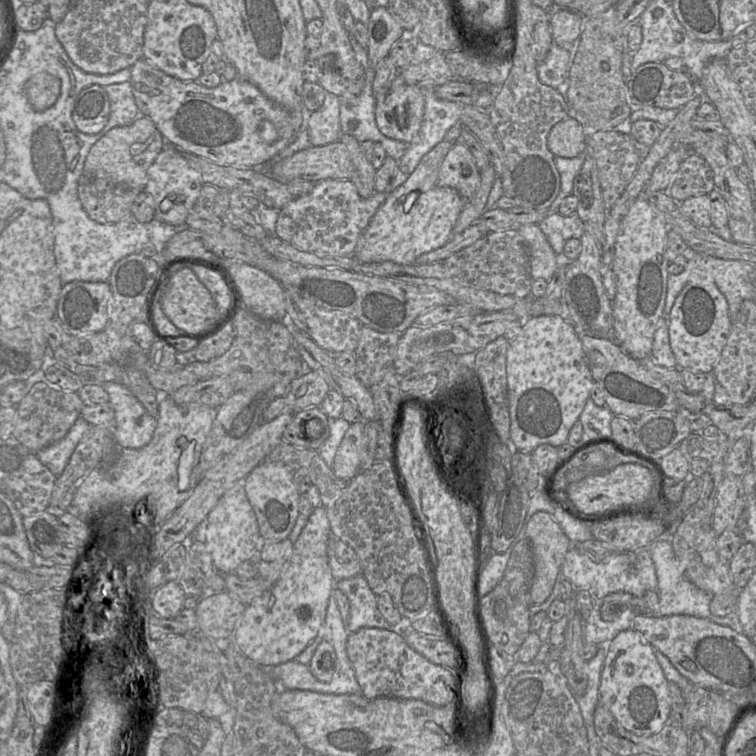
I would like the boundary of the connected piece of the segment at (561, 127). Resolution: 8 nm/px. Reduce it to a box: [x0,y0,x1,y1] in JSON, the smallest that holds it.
[547,117,587,158]

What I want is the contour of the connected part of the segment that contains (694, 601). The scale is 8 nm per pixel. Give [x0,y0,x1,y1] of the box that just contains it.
[649,520,742,633]

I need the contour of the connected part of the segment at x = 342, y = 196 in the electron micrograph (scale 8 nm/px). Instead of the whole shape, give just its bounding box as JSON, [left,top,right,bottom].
[275,180,363,256]

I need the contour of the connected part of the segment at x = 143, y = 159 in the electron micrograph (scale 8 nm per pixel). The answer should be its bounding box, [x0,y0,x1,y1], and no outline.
[83,117,165,191]

